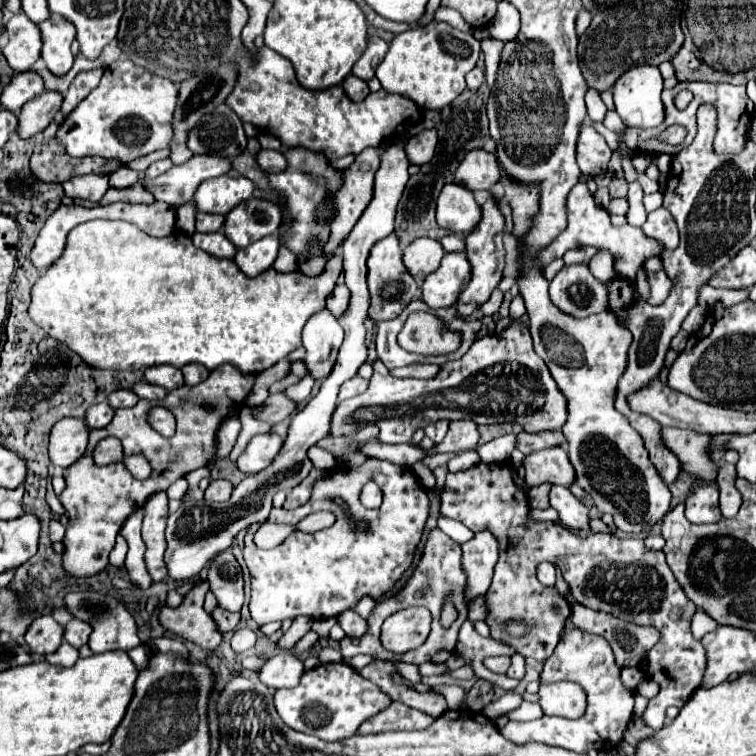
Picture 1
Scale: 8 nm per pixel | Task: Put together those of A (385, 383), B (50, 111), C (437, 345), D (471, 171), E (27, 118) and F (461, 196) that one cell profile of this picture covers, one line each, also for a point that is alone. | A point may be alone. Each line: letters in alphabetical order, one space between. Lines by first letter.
A
B E
C
D
F

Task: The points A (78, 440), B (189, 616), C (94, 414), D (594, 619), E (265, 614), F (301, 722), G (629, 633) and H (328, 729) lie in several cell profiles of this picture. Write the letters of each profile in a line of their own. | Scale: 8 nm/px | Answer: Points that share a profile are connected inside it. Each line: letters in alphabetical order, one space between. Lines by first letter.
A
B
C
D G
E
F H

